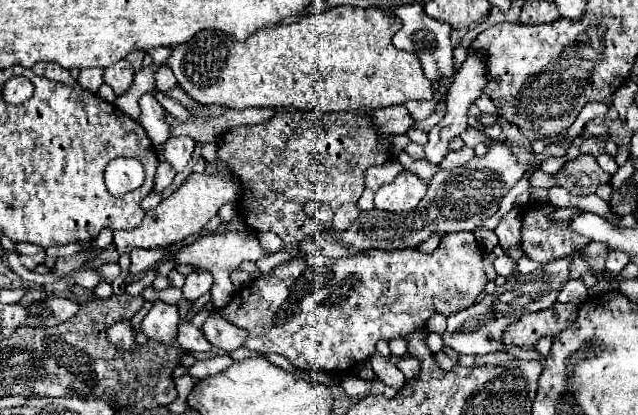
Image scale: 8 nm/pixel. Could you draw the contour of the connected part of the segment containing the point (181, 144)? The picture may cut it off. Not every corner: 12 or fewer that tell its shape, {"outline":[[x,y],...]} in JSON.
{"outline":[[172,137],[162,155],[176,171],[190,161],[196,143],[190,137]]}

